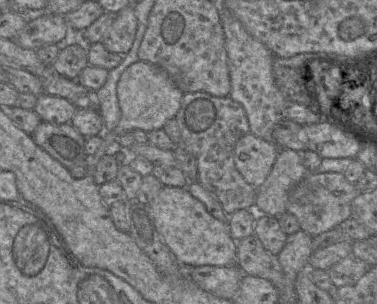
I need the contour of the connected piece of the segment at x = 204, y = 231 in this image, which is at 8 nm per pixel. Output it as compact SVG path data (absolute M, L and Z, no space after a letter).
M163 186L151 204L156 229L181 266L236 265L237 246L228 223L214 218L187 188Z

